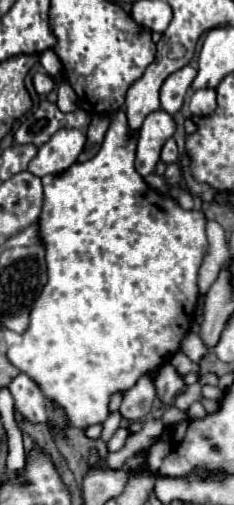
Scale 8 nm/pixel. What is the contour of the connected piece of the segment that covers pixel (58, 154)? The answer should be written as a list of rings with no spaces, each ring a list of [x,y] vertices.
[[[59,129],[29,163],[29,171],[37,177],[59,173],[73,165],[85,145],[85,135],[79,129]]]

